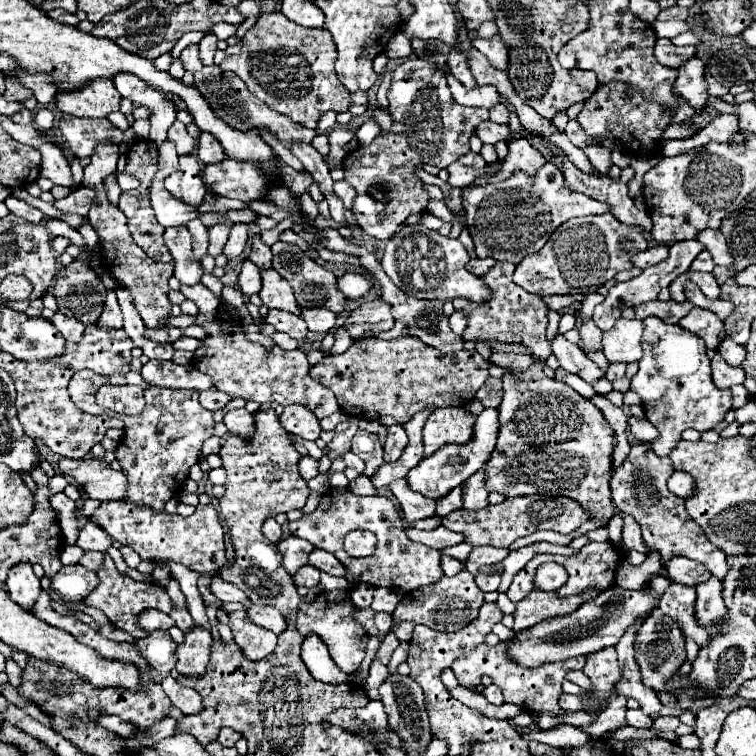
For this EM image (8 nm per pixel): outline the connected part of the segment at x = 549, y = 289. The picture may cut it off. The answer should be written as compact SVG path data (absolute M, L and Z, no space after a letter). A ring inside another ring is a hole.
M612 213L604 215L588 215L574 217L562 223L548 243L534 255L524 257L514 273L516 285L536 295L574 295L574 293L594 293L600 285L614 279L618 271L632 269L630 257L648 249L648 241L640 227L630 227L612 217ZM632 239L634 247L624 251L620 241Z

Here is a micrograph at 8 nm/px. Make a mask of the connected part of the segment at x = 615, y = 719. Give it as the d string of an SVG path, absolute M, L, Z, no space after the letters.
M616 697L608 703L606 709L602 709L598 713L598 717L594 719L594 723L590 725L584 725L580 729L584 729L584 733L588 733L590 737L594 739L600 739L604 733L612 731L612 729L618 729L618 727L624 727L626 725L626 697Z

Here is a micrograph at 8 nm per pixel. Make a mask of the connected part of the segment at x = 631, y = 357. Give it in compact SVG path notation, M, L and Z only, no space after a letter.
M620 317L612 329L602 335L602 353L610 363L632 363L642 357L642 321Z

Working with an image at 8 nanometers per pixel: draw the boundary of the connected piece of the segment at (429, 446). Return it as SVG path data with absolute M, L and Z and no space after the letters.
M464 407L456 409L434 409L424 425L424 457L432 455L448 443L464 445L472 439L472 429L476 415L468 413Z

